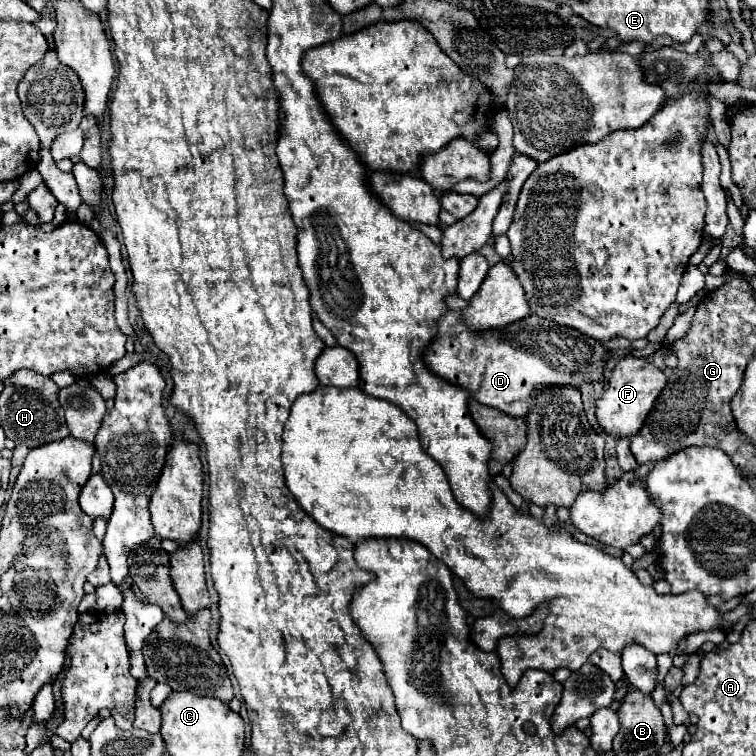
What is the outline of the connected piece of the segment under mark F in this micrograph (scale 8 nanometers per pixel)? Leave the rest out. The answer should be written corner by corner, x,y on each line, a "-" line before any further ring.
633,355
623,357
615,369
613,375
607,383
607,389
603,391
601,399
597,401
597,421
601,425
601,429
611,435
611,437
633,437
641,431
643,421
647,417
647,413
651,411
657,395
661,393
661,389
665,387
665,375
651,365
647,359
637,359

